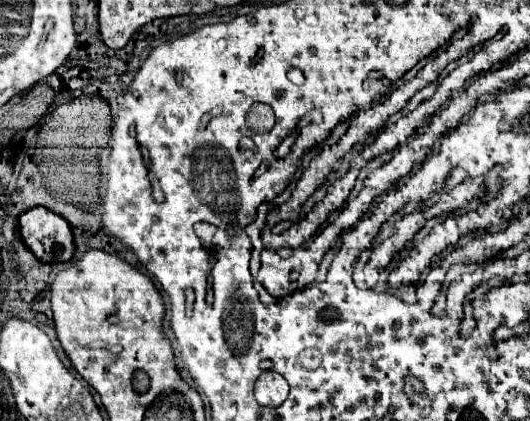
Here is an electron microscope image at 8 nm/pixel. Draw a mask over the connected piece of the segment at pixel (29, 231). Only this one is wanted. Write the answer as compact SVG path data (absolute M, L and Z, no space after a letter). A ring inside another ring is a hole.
M34 207L18 217L24 245L44 263L68 261L74 253L72 229L66 219L46 207Z

